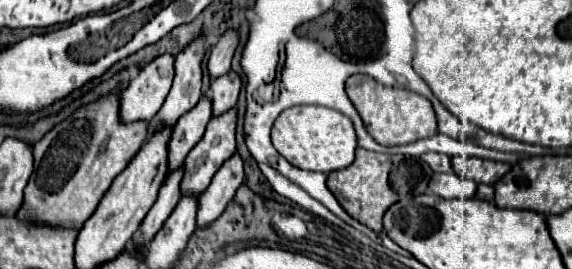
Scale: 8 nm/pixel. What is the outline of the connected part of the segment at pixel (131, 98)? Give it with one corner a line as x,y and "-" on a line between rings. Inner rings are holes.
161,54
131,80
121,96
121,120
151,120
163,106
175,78
175,56

